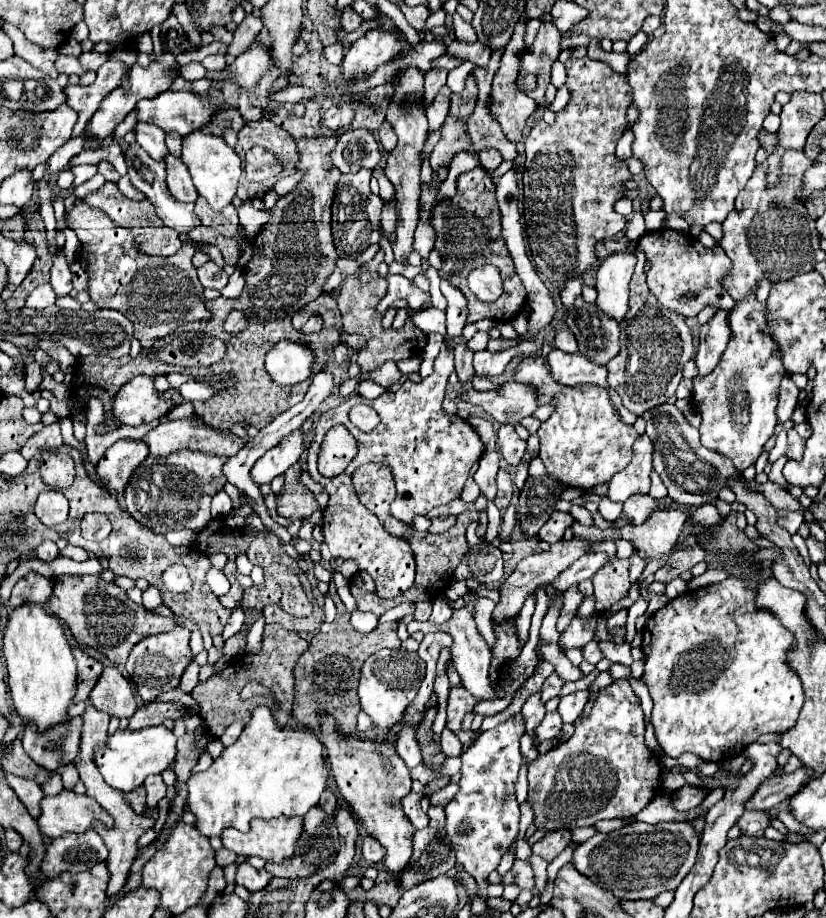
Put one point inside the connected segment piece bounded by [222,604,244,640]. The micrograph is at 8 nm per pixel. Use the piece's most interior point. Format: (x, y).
(236, 620)

